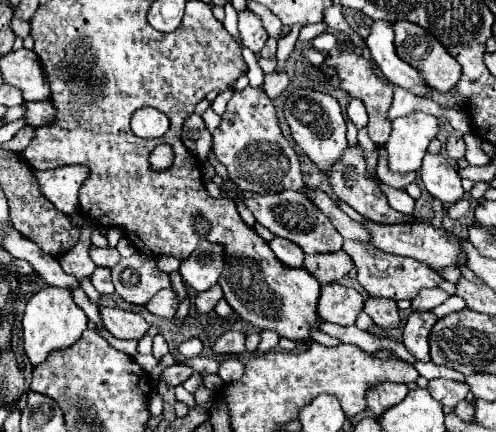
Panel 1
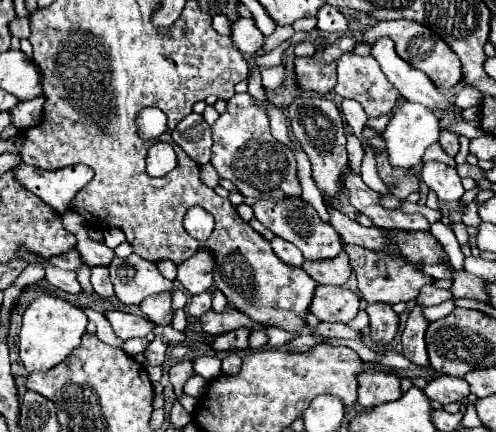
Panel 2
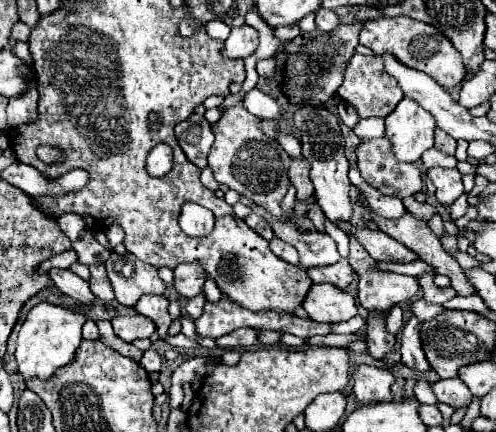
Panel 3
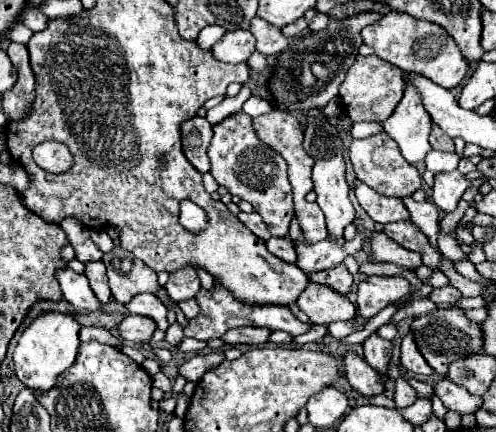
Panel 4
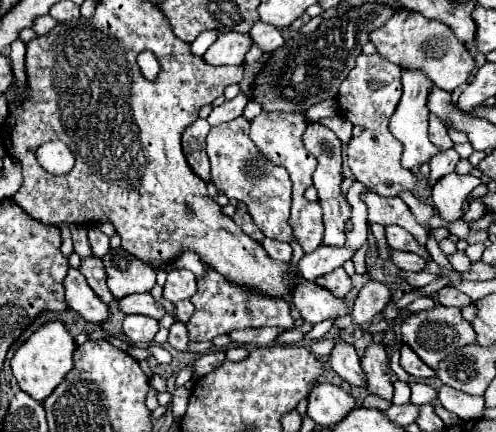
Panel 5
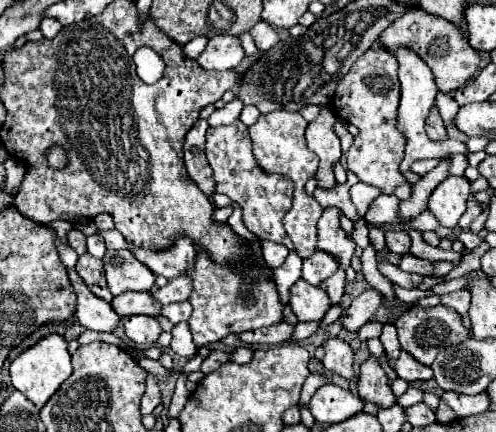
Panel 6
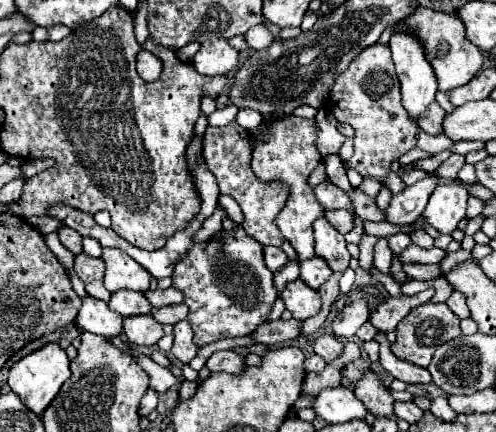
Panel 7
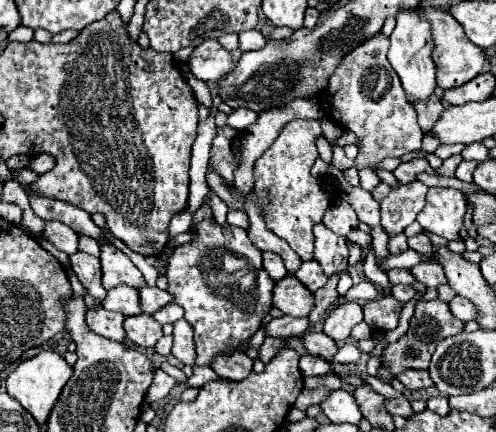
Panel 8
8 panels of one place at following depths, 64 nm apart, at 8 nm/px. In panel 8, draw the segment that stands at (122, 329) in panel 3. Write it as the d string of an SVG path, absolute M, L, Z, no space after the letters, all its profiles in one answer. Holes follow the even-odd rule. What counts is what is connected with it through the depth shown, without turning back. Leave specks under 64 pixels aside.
M150 314L128 316L124 320L126 338L138 346L152 348L162 338L162 326Z

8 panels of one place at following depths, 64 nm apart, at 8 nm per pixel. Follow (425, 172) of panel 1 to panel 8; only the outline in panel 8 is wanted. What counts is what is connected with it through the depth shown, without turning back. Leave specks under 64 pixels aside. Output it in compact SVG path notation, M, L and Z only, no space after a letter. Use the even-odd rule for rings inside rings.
M430 188L428 200L416 218L428 232L456 240L466 212L466 196L456 188Z

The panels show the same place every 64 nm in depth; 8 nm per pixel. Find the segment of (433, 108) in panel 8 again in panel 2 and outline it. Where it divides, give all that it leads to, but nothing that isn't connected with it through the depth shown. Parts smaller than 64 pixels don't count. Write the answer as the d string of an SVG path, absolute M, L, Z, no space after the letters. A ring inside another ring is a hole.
M440 132L440 146L442 150L448 154L448 156L456 156L458 150L460 150L460 142L458 142L458 136L456 134L450 134L450 132Z

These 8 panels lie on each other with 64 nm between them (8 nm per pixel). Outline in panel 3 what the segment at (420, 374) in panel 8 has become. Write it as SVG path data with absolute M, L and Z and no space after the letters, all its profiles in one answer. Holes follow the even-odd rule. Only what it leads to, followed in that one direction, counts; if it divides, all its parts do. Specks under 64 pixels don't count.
M412 316L408 324L402 330L402 362L408 368L416 370L430 370L428 360L422 350L422 340L420 340L420 320Z

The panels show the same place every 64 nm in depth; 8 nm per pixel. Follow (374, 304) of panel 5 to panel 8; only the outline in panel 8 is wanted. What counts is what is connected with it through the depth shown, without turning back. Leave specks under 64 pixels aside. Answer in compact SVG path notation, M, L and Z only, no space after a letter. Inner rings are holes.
M342 302L332 310L324 322L324 334L338 340L348 340L352 328L364 320L364 310L358 302Z

